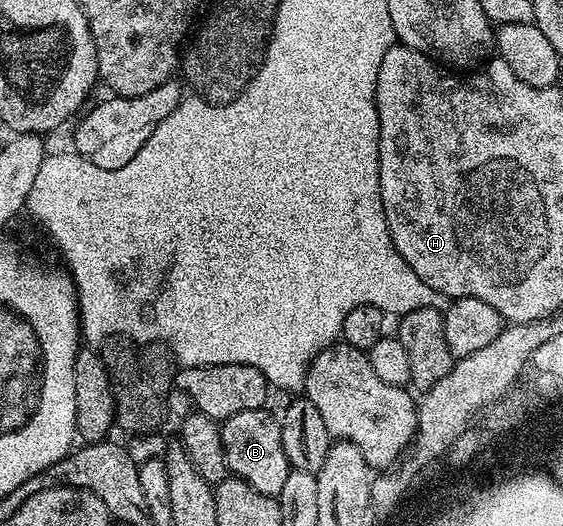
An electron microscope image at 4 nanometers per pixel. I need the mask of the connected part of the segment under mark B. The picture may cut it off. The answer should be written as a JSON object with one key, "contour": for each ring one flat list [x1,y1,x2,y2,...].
{"contour":[[269,409,235,413,235,417,221,423,221,436,230,472,236,478,247,481,247,485,259,489,259,493,280,496,291,468,287,461,287,453,283,453,278,416,273,416]]}

